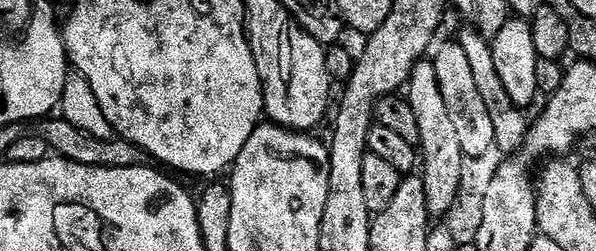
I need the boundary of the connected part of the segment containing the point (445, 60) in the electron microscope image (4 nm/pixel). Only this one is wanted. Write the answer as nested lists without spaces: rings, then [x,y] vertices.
[[[451,40],[434,54],[438,84],[442,88],[442,100],[446,100],[446,108],[450,111],[450,120],[454,120],[454,128],[458,131],[458,140],[462,143],[465,159],[484,158],[493,153],[496,145],[494,124],[490,120],[490,112],[486,112],[486,104],[478,93],[478,84],[474,81],[474,72],[470,68],[470,59],[462,52],[460,43]]]

